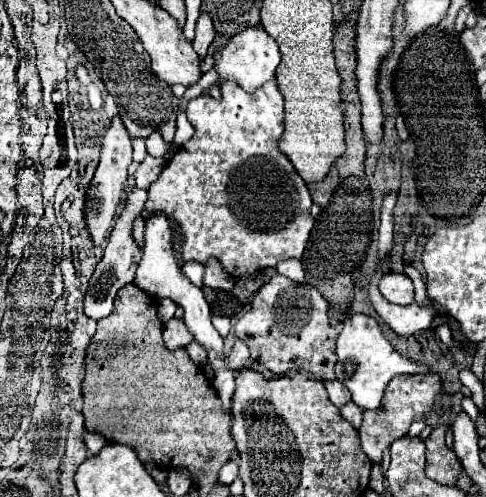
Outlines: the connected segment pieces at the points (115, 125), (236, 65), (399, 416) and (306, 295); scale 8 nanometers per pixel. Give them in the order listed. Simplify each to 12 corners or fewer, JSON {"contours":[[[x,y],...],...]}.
{"contours":[[[121,116],[103,138],[87,190],[89,234],[101,244],[125,192],[131,136]],[[261,26],[215,52],[215,86],[253,94],[275,78],[281,54]],[[437,374],[397,376],[381,406],[363,410],[371,462],[427,418],[443,394]],[[275,276],[235,324],[275,376],[333,382],[337,332],[313,286]]]}

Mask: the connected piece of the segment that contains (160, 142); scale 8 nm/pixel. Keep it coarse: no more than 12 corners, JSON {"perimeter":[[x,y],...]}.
{"perimeter":[[155,132],[147,138],[147,152],[155,158],[169,154],[169,144]]}

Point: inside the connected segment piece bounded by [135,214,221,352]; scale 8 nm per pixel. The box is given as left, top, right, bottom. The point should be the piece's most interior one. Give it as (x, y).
(158, 273)

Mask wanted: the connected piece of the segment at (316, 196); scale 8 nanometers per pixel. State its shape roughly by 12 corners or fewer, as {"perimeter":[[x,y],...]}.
{"perimeter":[[337,168],[325,180],[309,184],[317,206],[327,206],[339,184]]}

